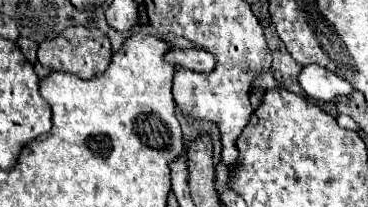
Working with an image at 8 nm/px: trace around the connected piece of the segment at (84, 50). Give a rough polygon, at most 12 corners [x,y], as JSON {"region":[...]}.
{"region":[[69,27],[39,45],[39,63],[81,79],[105,73],[109,37]]}

